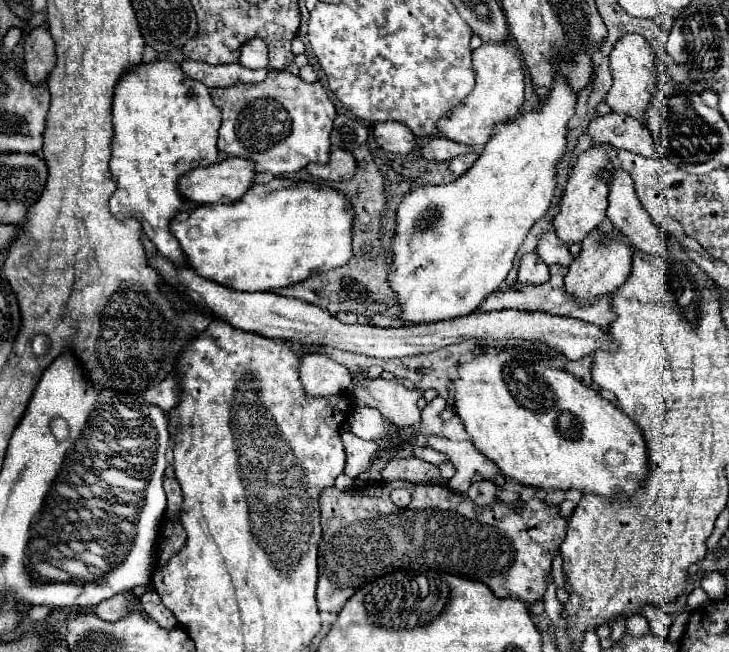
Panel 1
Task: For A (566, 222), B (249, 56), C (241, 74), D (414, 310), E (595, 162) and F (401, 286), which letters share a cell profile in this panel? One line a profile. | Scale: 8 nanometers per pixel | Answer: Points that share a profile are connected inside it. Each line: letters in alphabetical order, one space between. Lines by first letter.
A E
B
C
D F

